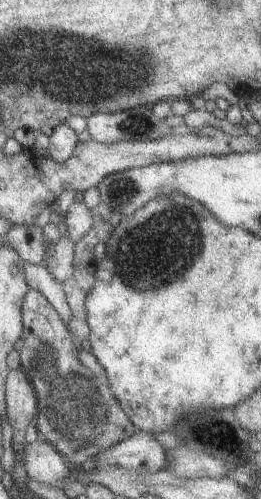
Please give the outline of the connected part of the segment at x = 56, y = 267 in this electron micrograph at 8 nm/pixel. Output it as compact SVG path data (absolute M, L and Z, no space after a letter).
M60 235L60 239L54 245L50 245L48 257L44 261L48 273L56 281L66 281L74 273L74 241L66 235Z

